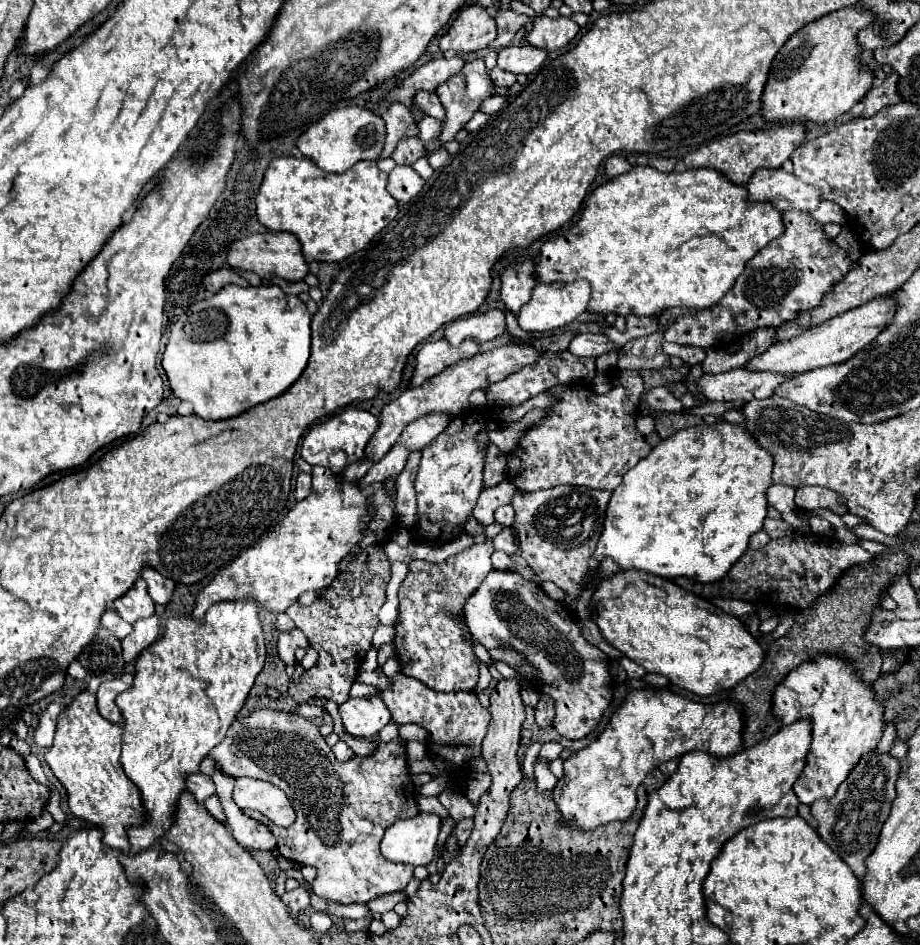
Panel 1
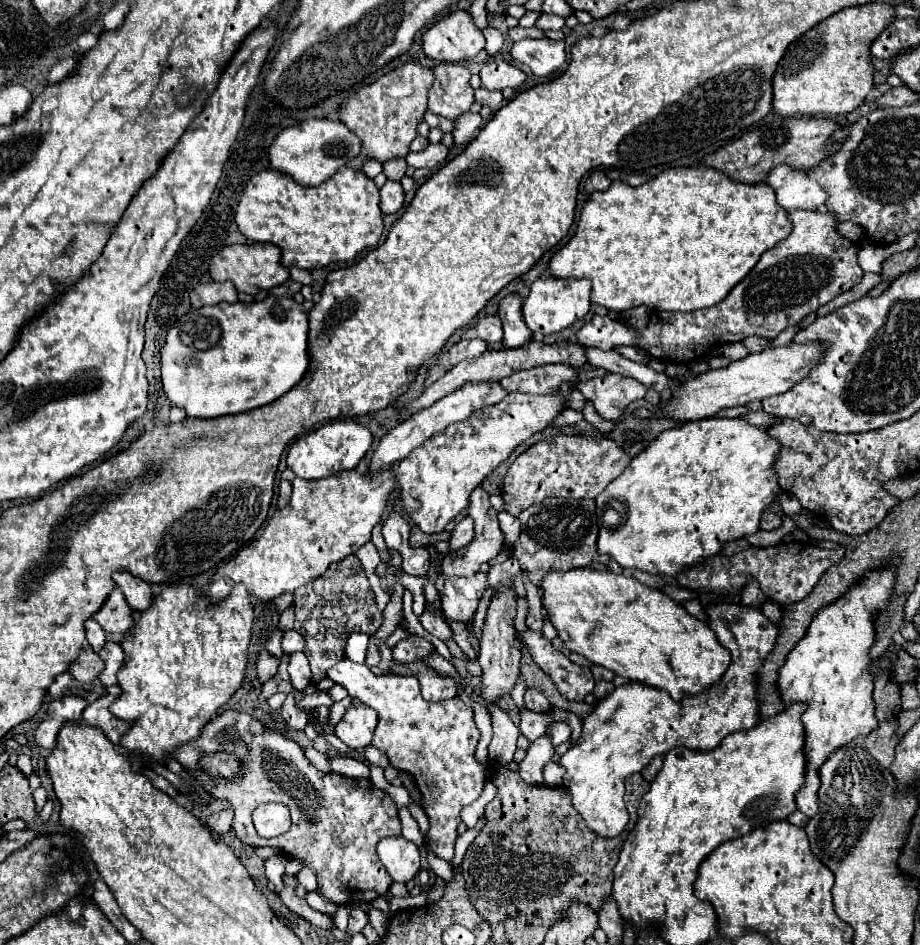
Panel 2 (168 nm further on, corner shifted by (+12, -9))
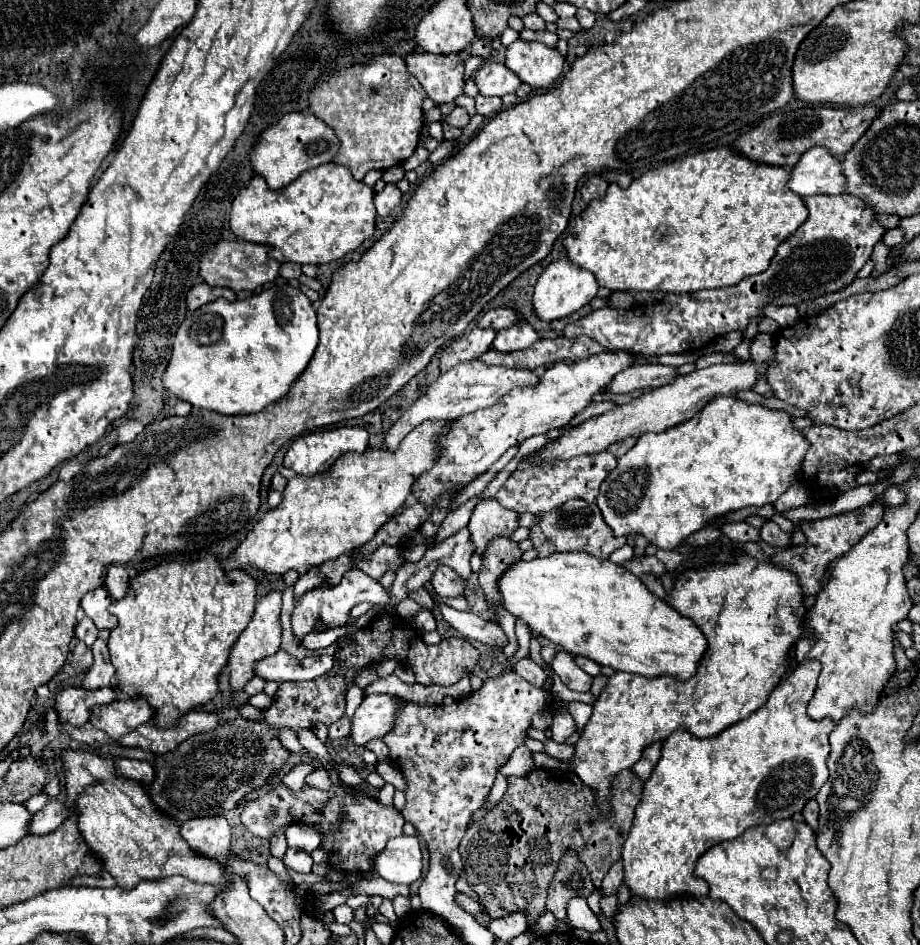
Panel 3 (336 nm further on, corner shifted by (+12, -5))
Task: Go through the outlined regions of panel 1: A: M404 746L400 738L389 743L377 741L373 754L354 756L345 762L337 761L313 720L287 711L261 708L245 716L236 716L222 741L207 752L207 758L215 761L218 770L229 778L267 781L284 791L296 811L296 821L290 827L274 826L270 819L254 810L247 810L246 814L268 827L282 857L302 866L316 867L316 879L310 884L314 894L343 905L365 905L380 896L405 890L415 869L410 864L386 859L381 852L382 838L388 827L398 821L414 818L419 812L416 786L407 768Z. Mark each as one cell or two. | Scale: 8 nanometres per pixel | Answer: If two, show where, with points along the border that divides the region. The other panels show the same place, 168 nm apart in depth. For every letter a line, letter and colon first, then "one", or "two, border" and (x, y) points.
A: one

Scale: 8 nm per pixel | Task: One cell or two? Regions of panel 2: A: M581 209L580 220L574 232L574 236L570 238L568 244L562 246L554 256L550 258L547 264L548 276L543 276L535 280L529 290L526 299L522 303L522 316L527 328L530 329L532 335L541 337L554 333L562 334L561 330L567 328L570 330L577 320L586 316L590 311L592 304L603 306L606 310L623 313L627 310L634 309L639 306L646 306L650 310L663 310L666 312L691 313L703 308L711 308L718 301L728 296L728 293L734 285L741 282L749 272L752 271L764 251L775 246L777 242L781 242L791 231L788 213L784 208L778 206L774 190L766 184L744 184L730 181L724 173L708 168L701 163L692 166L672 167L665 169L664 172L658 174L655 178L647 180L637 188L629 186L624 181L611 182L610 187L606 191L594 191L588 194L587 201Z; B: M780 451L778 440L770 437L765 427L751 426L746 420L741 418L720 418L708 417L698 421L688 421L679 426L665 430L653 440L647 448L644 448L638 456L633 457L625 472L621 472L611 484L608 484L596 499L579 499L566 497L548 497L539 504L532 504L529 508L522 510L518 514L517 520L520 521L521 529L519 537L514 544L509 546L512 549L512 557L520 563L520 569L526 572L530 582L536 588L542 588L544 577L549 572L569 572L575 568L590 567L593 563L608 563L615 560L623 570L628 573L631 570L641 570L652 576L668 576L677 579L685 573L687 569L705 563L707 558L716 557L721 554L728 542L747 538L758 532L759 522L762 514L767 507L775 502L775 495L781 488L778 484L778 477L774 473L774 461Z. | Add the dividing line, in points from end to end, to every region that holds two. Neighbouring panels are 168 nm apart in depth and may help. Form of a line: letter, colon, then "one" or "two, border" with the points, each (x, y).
A: two, border (548, 276), (562, 279), (587, 279), (590, 283), (589, 301), (591, 304)
B: two, border (595, 499), (598, 528), (596, 549), (611, 559)

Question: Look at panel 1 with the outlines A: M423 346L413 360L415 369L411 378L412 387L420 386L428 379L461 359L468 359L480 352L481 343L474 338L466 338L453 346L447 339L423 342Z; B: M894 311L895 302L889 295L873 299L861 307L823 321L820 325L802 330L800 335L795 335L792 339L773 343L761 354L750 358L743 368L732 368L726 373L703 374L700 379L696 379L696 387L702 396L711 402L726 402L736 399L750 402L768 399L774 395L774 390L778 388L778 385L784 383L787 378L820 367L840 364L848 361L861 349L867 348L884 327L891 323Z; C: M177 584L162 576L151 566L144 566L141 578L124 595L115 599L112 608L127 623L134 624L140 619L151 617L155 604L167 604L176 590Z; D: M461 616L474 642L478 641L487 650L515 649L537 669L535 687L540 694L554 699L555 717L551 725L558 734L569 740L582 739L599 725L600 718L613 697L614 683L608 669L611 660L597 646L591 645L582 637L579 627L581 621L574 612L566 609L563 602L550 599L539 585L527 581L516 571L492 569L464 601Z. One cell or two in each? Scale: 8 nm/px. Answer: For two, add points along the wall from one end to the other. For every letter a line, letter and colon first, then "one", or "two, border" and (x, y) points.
A: one
B: two, border (743, 367), (753, 371), (767, 370), (771, 373), (781, 373), (787, 377)
C: two, border (141, 577), (146, 585), (147, 594), (154, 604)
D: one

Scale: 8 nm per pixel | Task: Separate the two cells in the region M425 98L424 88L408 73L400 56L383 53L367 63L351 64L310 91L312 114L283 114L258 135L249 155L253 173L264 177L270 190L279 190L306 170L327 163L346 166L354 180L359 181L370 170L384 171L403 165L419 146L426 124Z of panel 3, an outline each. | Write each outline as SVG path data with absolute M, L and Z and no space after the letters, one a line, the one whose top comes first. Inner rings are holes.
M394 54L373 56L367 63L355 63L337 71L328 81L315 85L309 95L309 109L317 119L330 126L340 141L340 147L333 164L346 166L354 180L362 181L370 170L388 170L392 166L403 165L419 146L422 128L425 123L423 101L427 94L416 80L408 73L402 57Z
M294 111L283 114L258 135L251 148L249 160L253 173L264 177L270 190L279 190L292 183L306 170L331 163L339 147L338 136L330 126L326 126L326 123L317 119L314 114Z

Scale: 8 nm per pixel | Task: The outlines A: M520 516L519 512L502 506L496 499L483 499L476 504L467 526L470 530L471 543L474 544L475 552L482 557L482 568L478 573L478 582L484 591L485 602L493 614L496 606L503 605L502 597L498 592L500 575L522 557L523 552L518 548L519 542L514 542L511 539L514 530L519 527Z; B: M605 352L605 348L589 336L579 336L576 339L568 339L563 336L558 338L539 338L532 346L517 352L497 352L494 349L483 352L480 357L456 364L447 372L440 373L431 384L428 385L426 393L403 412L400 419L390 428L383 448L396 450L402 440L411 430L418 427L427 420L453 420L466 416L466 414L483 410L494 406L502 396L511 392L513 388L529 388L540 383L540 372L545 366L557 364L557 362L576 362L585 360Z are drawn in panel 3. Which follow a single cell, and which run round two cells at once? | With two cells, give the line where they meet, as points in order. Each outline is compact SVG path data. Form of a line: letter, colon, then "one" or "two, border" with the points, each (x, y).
A: two, border (510, 537), (498, 535), (488, 543), (480, 554)
B: two, border (476, 359), (488, 365), (528, 368), (537, 371)

